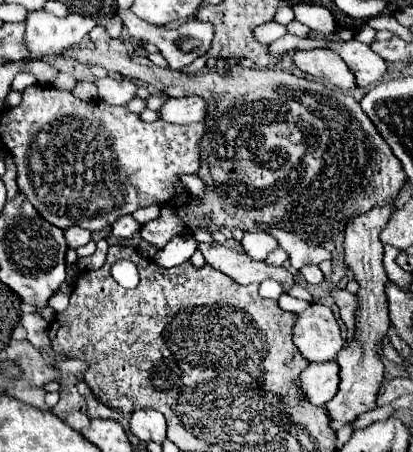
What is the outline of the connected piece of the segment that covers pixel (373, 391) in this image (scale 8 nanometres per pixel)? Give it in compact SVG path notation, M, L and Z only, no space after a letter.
M376 207L370 213L364 213L356 217L348 227L346 227L346 237L344 237L344 253L346 253L346 265L352 271L354 279L358 281L360 289L356 293L358 297L358 309L356 309L356 335L350 343L346 343L340 353L336 355L336 363L340 367L340 385L338 393L334 399L330 399L324 407L328 417L332 419L332 429L338 431L346 423L354 421L358 415L376 409L376 395L382 383L382 371L384 365L376 353L376 347L380 345L380 339L384 333L390 329L390 319L388 319L388 301L386 301L386 283L388 275L382 267L382 255L384 247L380 243L380 231L384 229L388 217L392 215L394 207Z

